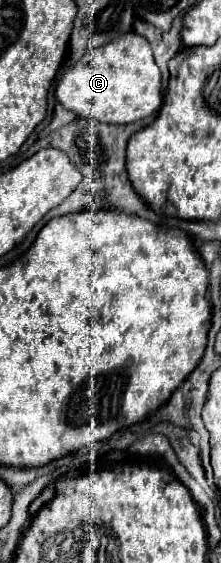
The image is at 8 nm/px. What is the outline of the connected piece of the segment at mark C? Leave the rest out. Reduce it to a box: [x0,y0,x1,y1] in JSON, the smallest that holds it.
[56,33,162,125]

